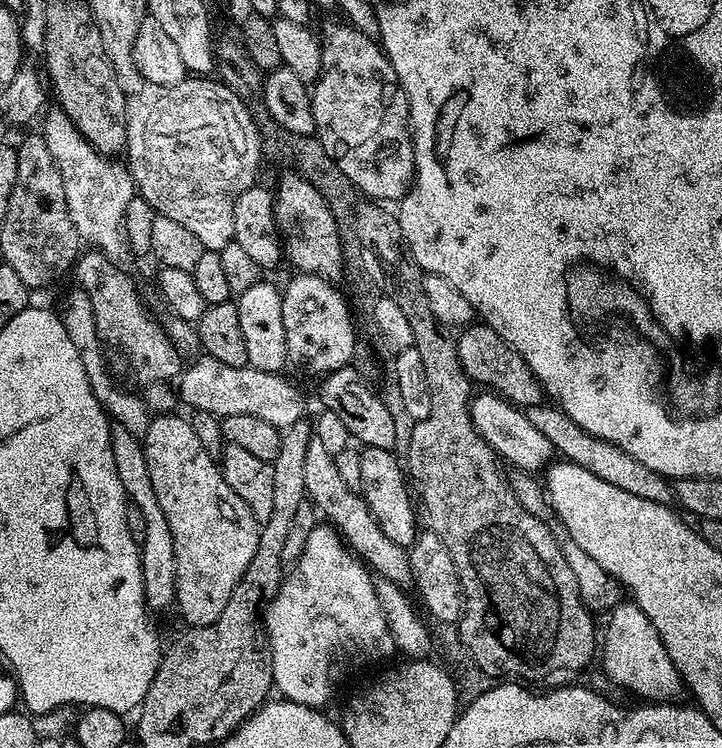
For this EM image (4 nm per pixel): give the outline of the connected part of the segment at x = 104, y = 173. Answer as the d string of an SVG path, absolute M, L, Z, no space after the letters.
M63 110L55 111L49 111L43 117L45 120L42 135L60 171L70 218L73 219L80 238L97 244L92 246L99 249L107 259L120 262L120 259L130 252L128 238L124 234L124 211L138 194L132 173L129 172L127 163L120 161L119 164L116 161L119 159L109 158L97 148L93 148L92 143L78 131L67 113Z

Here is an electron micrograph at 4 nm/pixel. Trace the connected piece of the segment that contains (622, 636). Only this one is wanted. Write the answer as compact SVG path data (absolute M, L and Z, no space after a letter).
M621 602L607 613L608 625L602 628L604 672L628 692L641 696L644 702L676 702L686 685L674 666L654 622L634 602Z

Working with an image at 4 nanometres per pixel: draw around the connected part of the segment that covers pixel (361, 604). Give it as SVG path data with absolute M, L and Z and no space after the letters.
M316 527L306 538L302 554L289 572L292 573L281 579L276 593L262 612L268 651L272 657L272 683L283 699L293 700L307 708L323 709L324 704L331 702L336 687L351 672L367 664L376 664L387 656L397 655L398 649L376 593L373 573L353 555L335 528Z

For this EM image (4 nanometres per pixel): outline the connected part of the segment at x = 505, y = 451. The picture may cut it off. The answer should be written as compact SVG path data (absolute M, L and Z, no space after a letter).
M492 390L481 392L484 392L481 396L480 393L473 395L472 404L468 409L478 434L492 447L495 455L501 461L509 460L516 470L524 474L539 473L539 468L547 469L554 460L554 449L550 438L546 438L546 434L540 433L534 427L534 422L530 422L528 415L515 404L509 403L503 396L497 395Z

